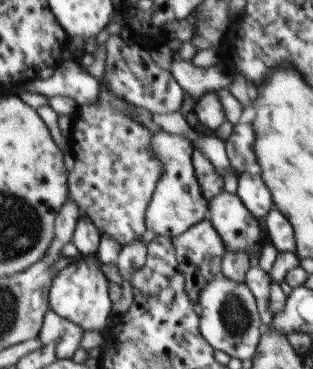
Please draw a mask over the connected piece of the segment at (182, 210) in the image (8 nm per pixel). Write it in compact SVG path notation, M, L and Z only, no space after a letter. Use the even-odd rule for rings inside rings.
M162 131L152 134L150 146L153 155L160 160L163 172L145 211L146 229L150 229L155 236L173 240L206 218L207 202L202 196L191 163L194 148L187 138Z

